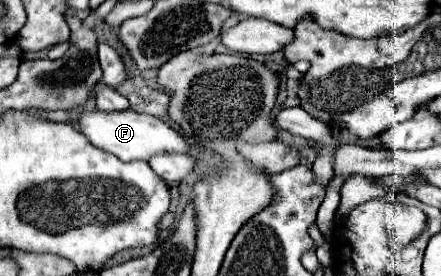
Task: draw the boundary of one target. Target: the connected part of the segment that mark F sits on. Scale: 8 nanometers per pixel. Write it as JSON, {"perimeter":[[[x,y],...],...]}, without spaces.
{"perimeter":[[[132,109],[116,113],[102,113],[102,111],[82,113],[82,117],[78,119],[78,129],[92,141],[92,145],[114,153],[122,161],[150,161],[158,153],[192,155],[192,149],[186,143],[186,139],[178,131],[174,131],[166,121]]]}

